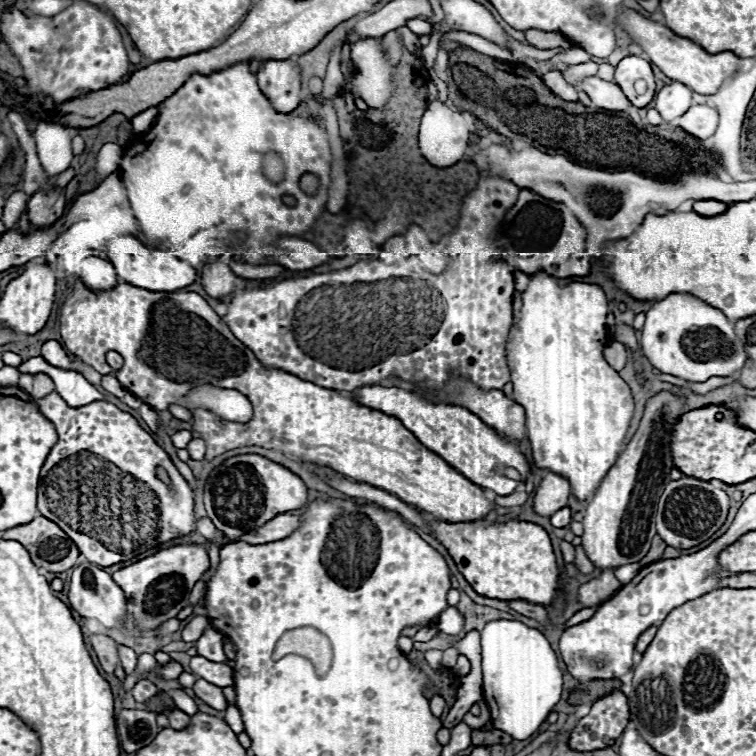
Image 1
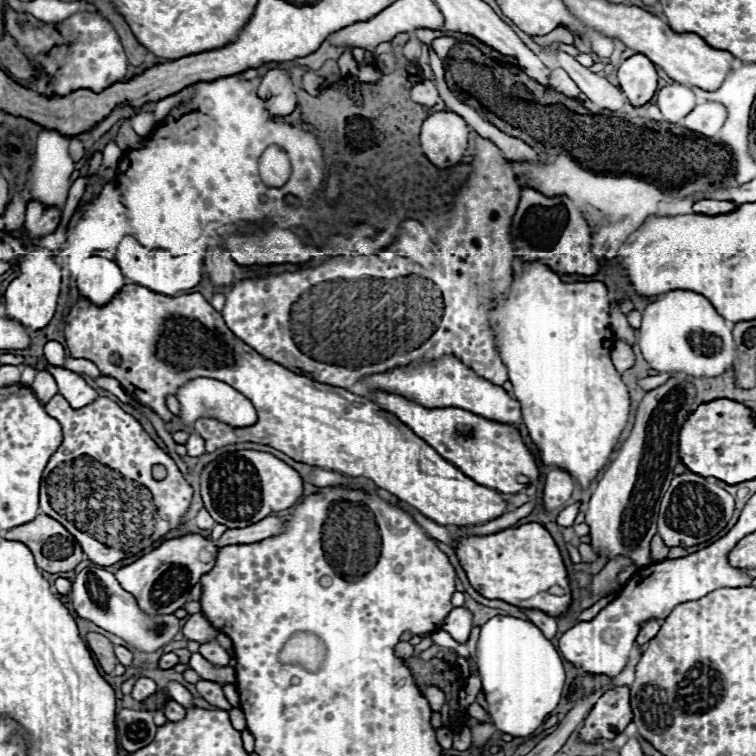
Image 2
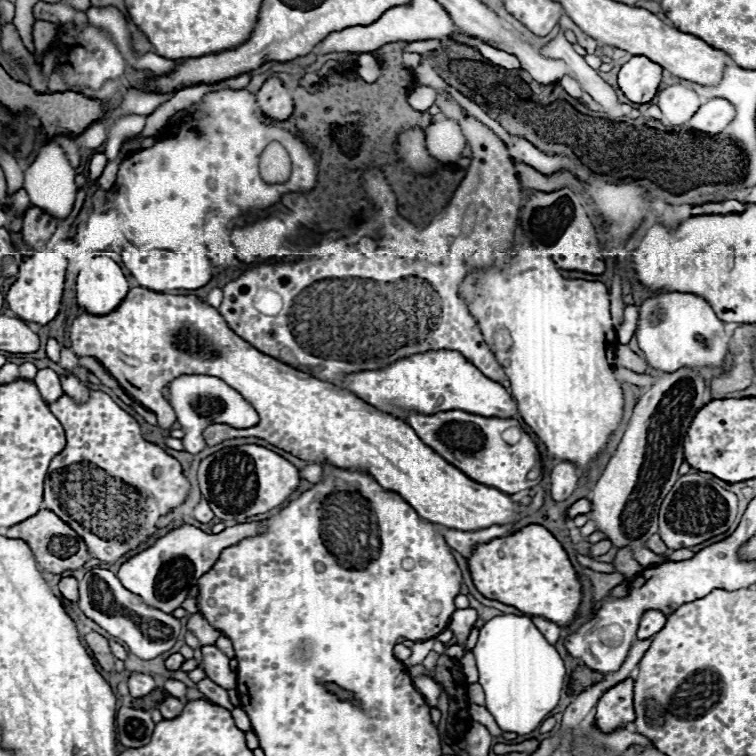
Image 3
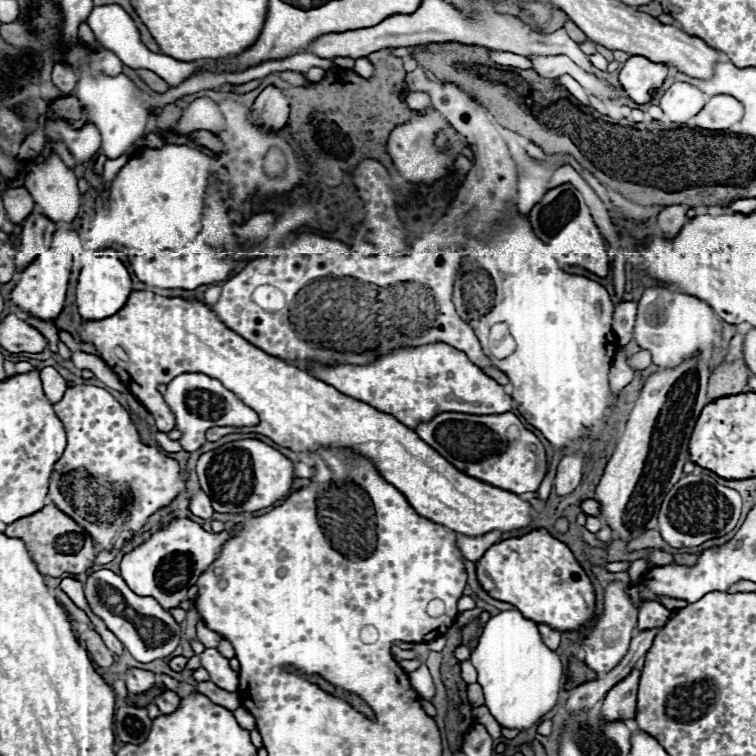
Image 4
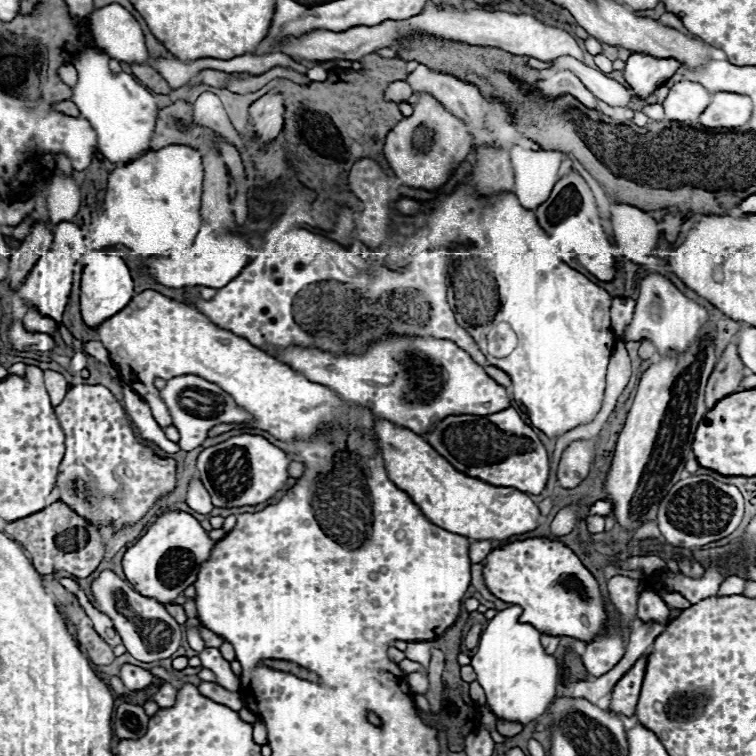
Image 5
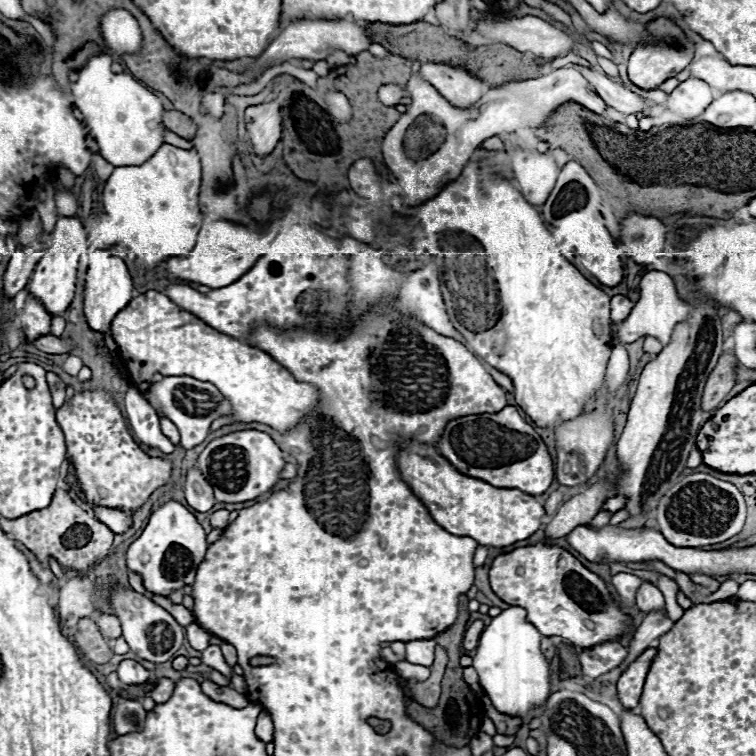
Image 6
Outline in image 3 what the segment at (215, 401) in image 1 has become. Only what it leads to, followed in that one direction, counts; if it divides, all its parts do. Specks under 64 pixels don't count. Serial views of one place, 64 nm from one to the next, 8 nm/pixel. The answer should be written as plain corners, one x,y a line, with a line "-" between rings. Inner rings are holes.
184,374
176,378
170,386
170,404
178,416
178,424
184,430
184,450
190,454
198,454
204,448
202,432
210,424
230,424
234,428
250,428
258,424
256,410
228,384
224,384
220,378
206,376
206,374

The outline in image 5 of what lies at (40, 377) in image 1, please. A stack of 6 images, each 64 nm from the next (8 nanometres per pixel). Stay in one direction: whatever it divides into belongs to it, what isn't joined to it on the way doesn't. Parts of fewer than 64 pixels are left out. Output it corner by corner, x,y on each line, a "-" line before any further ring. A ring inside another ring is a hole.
46,370
46,372
44,372
44,380
46,380
46,390
48,390
48,394
50,394
52,404
58,406
58,404
64,400
66,390
68,390
68,384
66,384
64,376
58,374
58,372

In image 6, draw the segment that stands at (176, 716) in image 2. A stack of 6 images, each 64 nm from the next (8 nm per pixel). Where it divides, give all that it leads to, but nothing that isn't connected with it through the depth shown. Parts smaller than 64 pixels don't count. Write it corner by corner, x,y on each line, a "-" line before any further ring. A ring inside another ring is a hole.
160,678
158,684
154,686
154,690
148,692
148,696
154,698
156,704
162,704
164,700
168,700
172,696
172,690
174,690
174,682
170,678

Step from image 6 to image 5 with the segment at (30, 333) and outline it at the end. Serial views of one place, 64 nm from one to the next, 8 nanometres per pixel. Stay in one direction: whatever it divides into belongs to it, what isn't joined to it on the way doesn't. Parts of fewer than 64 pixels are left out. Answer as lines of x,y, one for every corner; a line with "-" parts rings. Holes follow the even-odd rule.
28,306
28,314
24,316
22,324
28,332
44,332
44,334
50,334
50,336
54,334
54,326
56,326
56,322
52,318
42,316
34,306

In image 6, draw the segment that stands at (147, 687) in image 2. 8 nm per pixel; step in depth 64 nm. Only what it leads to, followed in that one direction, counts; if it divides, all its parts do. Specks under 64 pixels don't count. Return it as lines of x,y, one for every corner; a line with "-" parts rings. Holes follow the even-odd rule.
122,660
118,664
116,672
124,684
142,684
150,678
150,672
142,664
138,664
136,660

